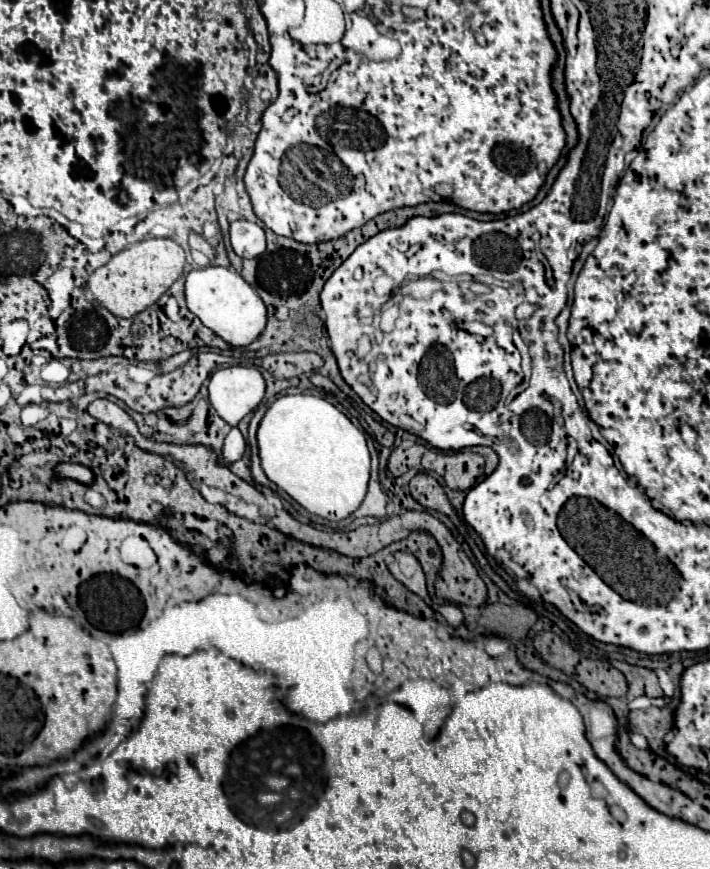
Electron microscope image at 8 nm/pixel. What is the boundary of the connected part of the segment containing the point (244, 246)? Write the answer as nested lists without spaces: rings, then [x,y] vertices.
[[[234,221],[230,225],[230,241],[242,259],[256,259],[266,251],[264,229],[250,221]]]

